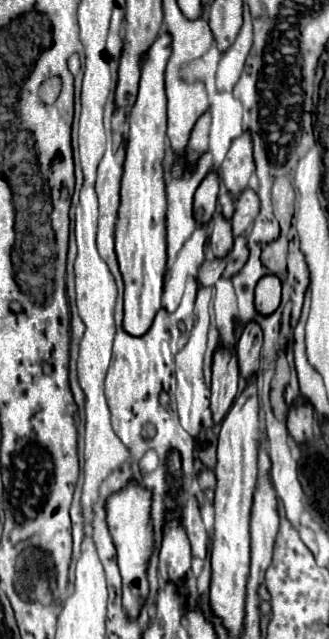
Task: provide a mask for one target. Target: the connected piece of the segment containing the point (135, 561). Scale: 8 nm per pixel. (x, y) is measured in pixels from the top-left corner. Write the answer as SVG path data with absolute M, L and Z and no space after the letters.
M130 483L128 487L124 487L120 493L114 493L106 501L106 513L108 513L108 517L106 517L108 529L114 539L116 551L118 551L118 565L120 565L120 573L122 573L122 581L124 581L124 609L128 615L136 617L136 613L140 611L140 601L148 593L146 567L148 567L148 559L152 555L152 545L154 545L152 525L148 521L150 493L144 487Z

